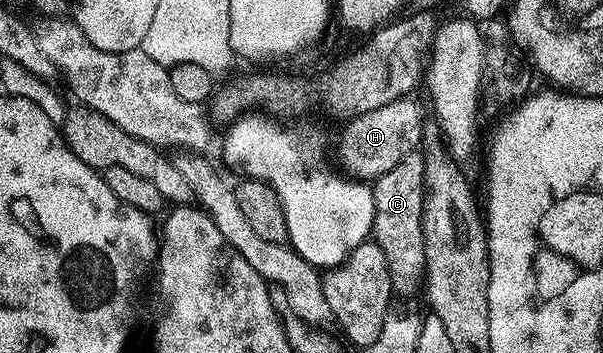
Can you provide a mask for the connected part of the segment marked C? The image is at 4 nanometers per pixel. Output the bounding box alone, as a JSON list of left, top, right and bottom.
[371,150,426,287]

